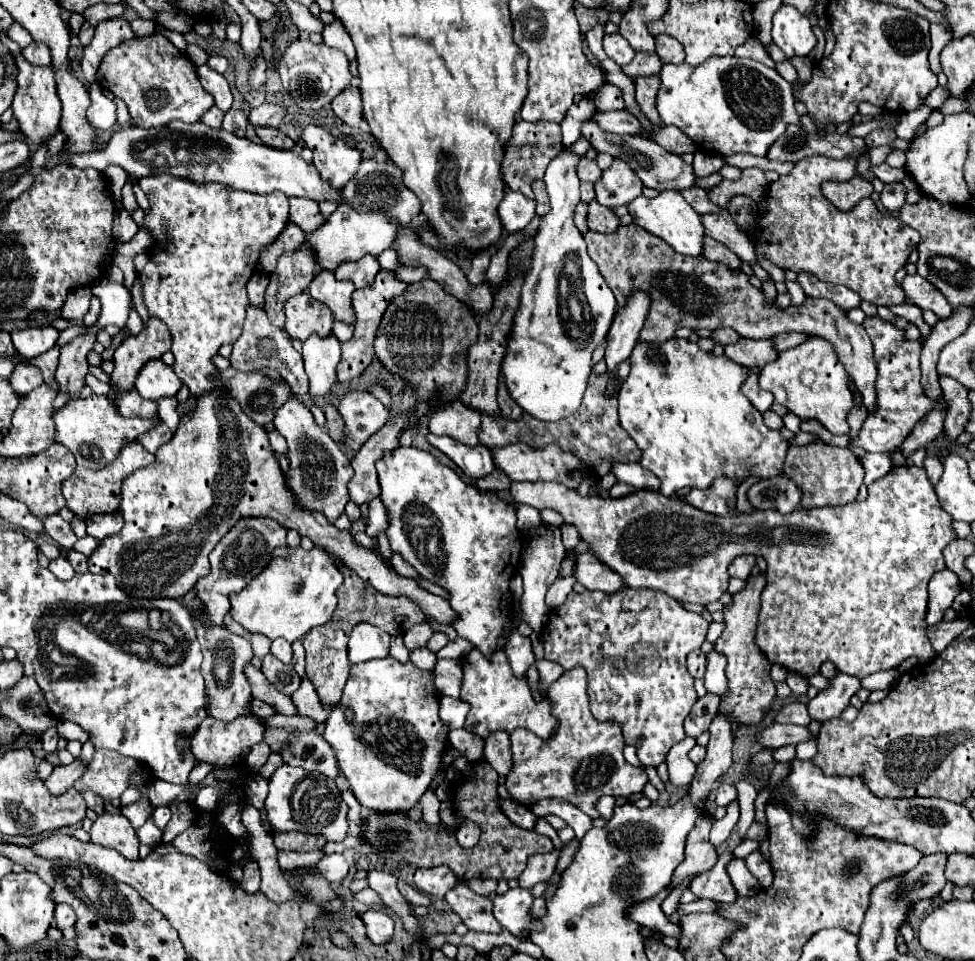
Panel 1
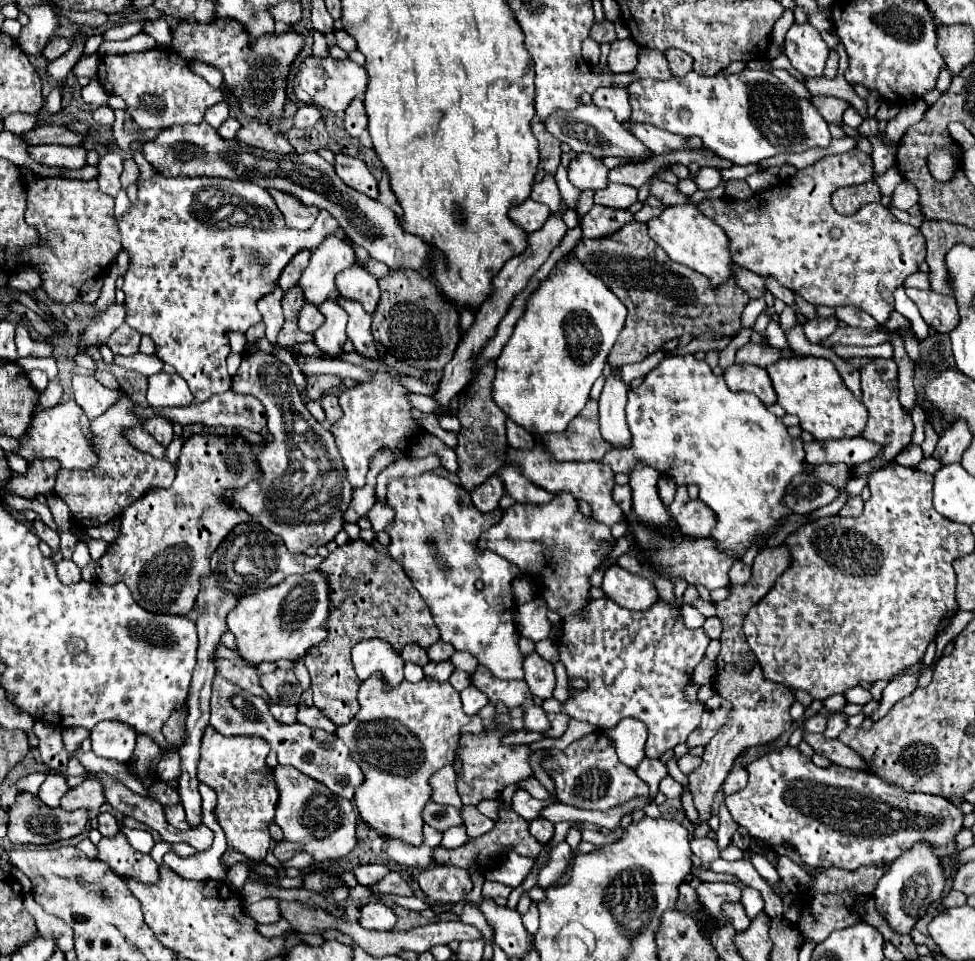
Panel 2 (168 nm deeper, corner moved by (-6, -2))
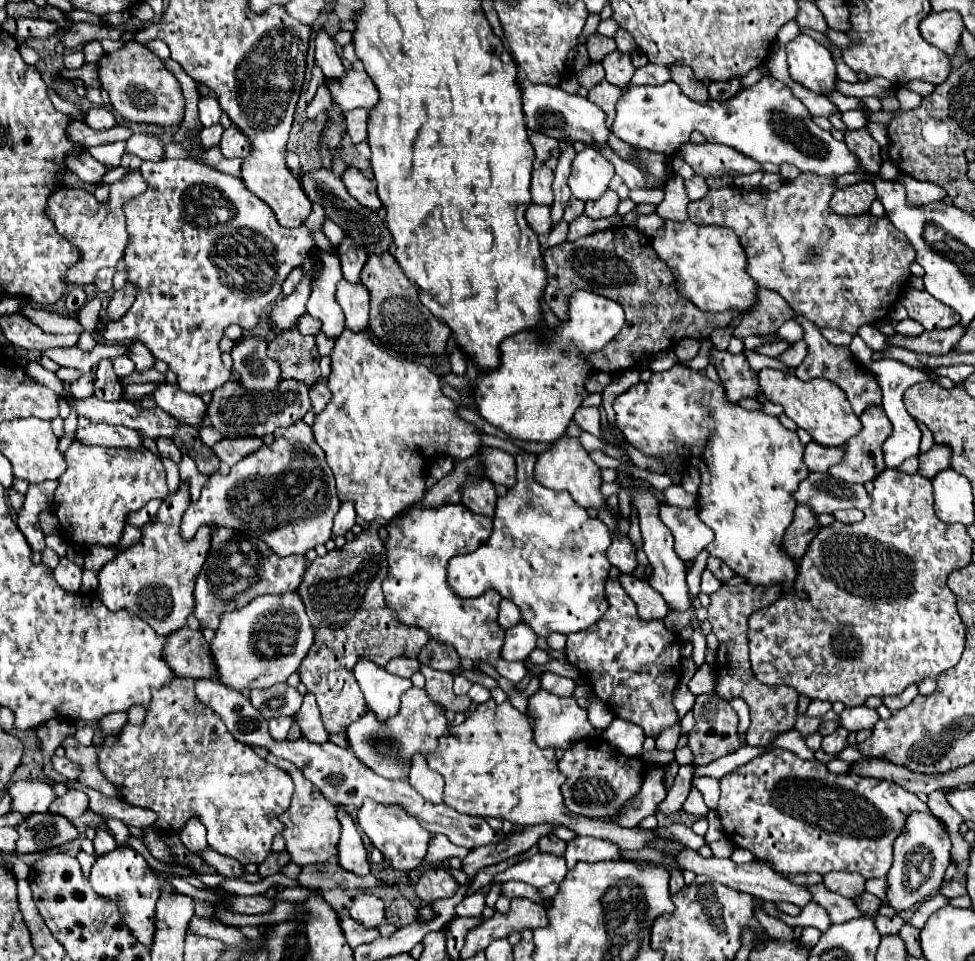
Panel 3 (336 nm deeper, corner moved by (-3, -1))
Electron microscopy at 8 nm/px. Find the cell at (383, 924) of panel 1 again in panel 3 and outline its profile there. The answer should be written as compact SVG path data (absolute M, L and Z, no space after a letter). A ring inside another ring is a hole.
M358 893L348 911L350 911L352 919L356 919L358 923L362 923L368 929L384 923L384 903L376 895Z

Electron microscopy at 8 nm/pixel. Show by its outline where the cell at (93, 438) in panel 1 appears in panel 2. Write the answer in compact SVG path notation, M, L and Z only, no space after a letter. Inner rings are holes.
M75 400L57 404L35 416L29 436L27 434L21 436L23 446L17 452L25 456L27 462L35 458L57 458L61 462L61 468L67 470L93 468L93 464L97 464L97 452L93 452L93 444L89 444L89 424L91 420L85 416L85 412Z

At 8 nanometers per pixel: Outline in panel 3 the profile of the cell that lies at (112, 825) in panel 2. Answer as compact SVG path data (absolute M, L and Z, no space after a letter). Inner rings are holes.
M104 829L96 831L96 837L94 837L92 843L94 843L94 857L106 855L106 851L114 851L114 847L118 847L114 837L108 831L104 831Z

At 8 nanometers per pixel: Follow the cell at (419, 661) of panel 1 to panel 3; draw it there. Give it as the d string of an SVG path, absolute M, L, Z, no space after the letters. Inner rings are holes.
M426 665L420 667L420 673L426 677L424 691L430 697L430 701L434 701L436 705L440 705L444 711L450 711L450 713L466 713L468 711L470 699L456 697L452 691L452 679L454 679L452 673L442 673L442 671L436 671Z

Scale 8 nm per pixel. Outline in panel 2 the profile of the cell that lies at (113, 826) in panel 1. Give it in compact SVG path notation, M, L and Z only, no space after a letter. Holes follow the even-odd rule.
M119 830L117 836L101 838L97 844L97 858L105 862L117 876L123 878L135 878L141 882L157 882L159 878L159 866L149 854L137 852L127 836Z

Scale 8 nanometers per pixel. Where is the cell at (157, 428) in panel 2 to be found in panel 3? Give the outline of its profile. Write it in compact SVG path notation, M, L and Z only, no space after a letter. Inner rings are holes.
M156 439L156 445L158 445L158 451L160 451L162 457L168 457L168 459L172 459L174 463L180 463L182 453L180 453L178 447L172 443L172 439Z

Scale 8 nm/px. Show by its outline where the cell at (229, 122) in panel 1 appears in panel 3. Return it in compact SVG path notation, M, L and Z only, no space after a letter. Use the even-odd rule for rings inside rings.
M220 125L204 127L204 129L200 131L200 147L204 147L204 151L206 151L206 149L218 145L218 143L220 143L220 137L222 137L222 131L224 131L224 129L222 129Z

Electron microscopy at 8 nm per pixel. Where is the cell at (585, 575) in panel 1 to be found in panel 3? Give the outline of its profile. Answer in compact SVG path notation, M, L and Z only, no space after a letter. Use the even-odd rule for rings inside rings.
M620 575L620 583L630 595L630 599L638 605L638 615L644 621L664 619L668 615L666 601L662 599L662 595L658 595L658 591L650 587L648 581L640 581L634 575Z

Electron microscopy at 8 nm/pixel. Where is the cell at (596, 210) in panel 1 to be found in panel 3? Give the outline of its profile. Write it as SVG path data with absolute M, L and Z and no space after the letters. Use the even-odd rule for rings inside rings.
M580 215L576 221L570 223L566 241L574 241L574 239L580 239L580 237L598 233L598 231L610 229L610 227L614 227L614 225L620 225L620 223L622 223L622 217L620 217L620 215L612 215L612 217L608 217L608 219L590 219L590 217L586 217L586 215Z

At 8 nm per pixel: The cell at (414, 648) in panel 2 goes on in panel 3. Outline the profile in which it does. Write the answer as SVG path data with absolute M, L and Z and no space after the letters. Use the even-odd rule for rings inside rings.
M396 657L386 665L386 671L390 671L392 675L400 675L400 677L412 677L412 673L416 673L418 669L420 669L420 661L408 659L408 657Z

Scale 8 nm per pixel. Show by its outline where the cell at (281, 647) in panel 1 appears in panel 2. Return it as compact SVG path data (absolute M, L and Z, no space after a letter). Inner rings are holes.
M293 660L293 672L295 672L297 680L301 682L301 688L307 690L311 686L311 680L309 680L309 672L307 672L303 660Z

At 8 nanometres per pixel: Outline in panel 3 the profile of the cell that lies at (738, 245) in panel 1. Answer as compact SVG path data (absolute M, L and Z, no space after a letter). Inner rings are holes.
M796 317L796 321L802 323L806 335L804 335L804 341L808 345L808 355L806 359L800 363L800 367L796 369L796 377L802 379L802 381L810 381L810 379L816 379L816 377L824 377L832 383L836 383L848 397L848 401L852 403L852 411L860 417L862 411L866 411L866 407L872 407L872 405L882 405L882 391L878 387L878 381L874 379L874 375L870 375L870 371L866 371L864 365L858 363L858 359L852 355L850 347L846 345L830 345L818 327L814 327L814 323L810 323L808 319L804 317Z

